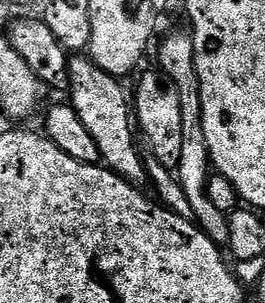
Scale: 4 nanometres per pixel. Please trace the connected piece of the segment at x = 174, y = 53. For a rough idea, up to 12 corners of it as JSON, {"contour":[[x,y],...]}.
{"contour":[[188,32],[169,34],[158,68],[180,94],[175,170],[196,226],[228,244],[226,212],[207,196],[211,171],[200,81]]}

